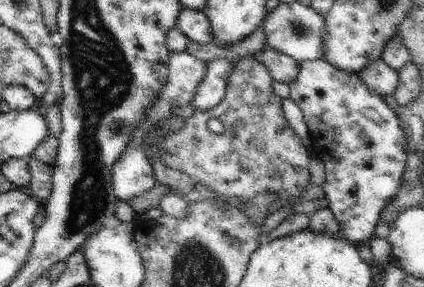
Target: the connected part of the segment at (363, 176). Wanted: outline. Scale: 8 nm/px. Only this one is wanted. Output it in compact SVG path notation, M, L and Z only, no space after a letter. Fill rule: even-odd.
M321 58L298 64L297 78L289 85L290 99L304 114L313 138L313 157L321 159L325 164L326 177L322 186L324 198L339 223L341 236L356 248L375 237L374 230L380 221L381 211L398 193L407 160L407 139L397 112L389 108L378 94L372 93L357 73L339 70Z

